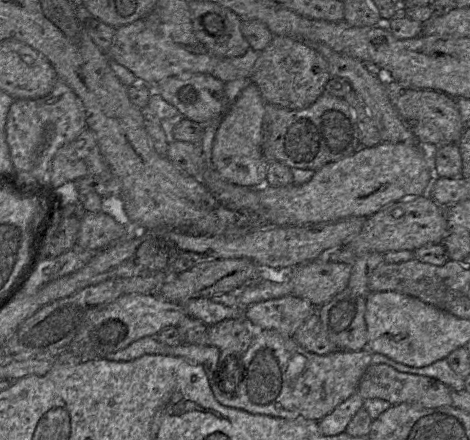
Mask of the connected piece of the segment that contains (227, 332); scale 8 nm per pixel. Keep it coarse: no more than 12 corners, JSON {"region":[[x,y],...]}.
{"region":[[228,319],[208,327],[208,345],[243,353],[254,329],[247,319]]}

